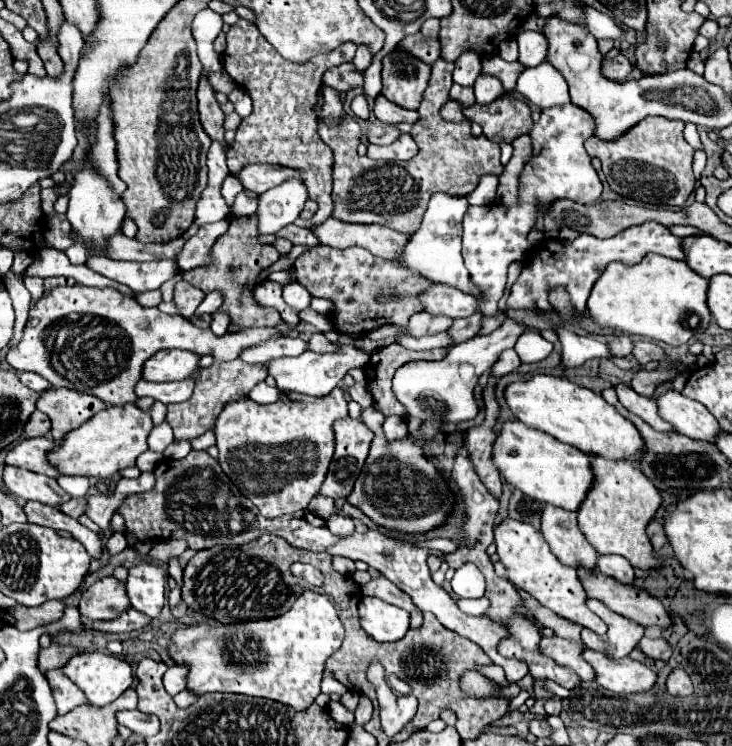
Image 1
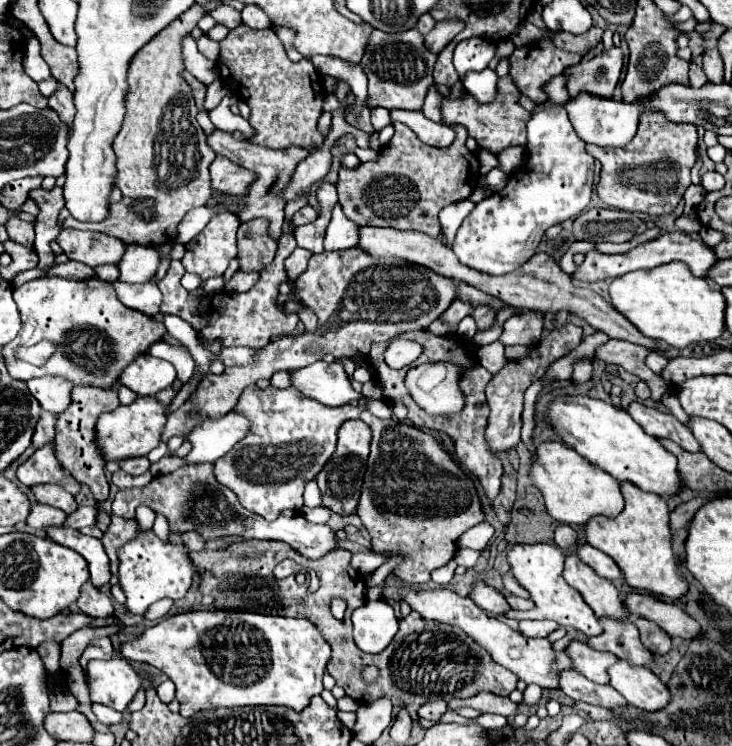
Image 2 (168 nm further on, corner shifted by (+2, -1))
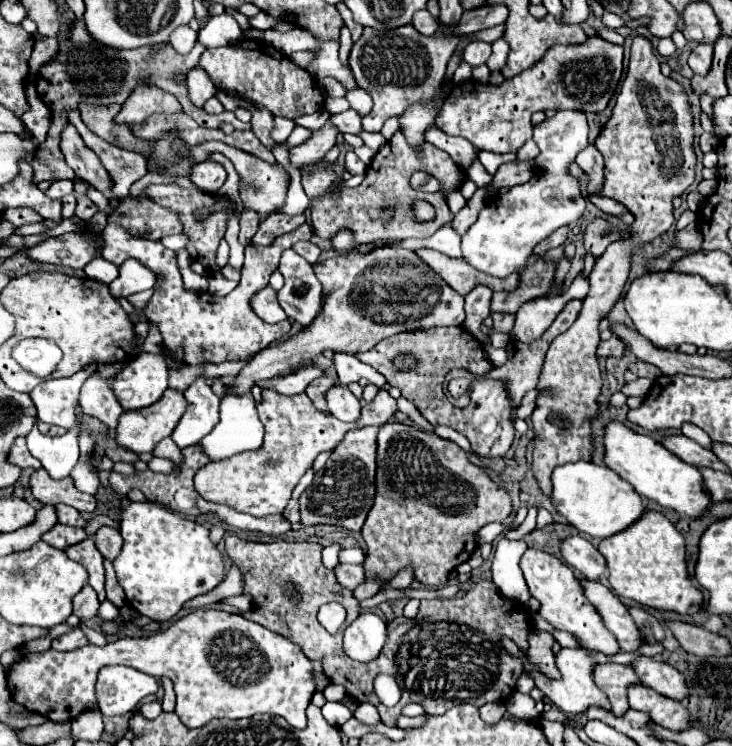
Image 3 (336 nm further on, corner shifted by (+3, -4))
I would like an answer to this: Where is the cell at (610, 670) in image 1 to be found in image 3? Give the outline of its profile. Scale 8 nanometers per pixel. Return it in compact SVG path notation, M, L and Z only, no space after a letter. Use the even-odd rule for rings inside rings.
M644 684L628 686L628 702L630 708L646 712L656 724L670 728L670 730L686 730L688 728L688 712L686 708L668 696L654 692Z

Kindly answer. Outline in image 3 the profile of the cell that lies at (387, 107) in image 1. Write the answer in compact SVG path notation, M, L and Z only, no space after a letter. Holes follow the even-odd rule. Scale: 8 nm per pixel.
M430 126L426 132L424 132L424 138L434 144L436 148L448 152L452 156L452 160L456 164L460 164L464 170L470 166L470 162L476 158L478 150L464 138L454 138L454 136L448 136L444 134L440 128L436 126Z

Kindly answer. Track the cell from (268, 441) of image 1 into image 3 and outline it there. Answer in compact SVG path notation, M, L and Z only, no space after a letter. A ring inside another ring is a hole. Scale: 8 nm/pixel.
M380 389L376 398L362 408L356 422L340 422L332 414L320 412L306 392L296 396L284 396L276 390L262 390L262 400L256 402L256 412L264 424L264 444L256 452L242 452L224 462L210 462L198 470L194 486L198 494L210 502L232 506L238 512L252 516L282 514L292 498L292 490L298 480L312 468L320 452L332 452L344 434L352 428L382 426L396 412L396 400L387 390Z

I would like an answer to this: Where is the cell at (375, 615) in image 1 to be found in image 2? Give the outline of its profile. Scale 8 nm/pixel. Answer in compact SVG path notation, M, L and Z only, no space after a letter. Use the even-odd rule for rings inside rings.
M367 601L353 611L353 639L365 653L381 653L399 629L393 607L385 601Z

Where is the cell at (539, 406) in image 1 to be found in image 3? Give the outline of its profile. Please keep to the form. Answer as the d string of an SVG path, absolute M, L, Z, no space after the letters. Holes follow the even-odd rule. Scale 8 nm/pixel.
M618 420L608 422L604 428L604 464L622 480L630 482L640 496L660 504L662 508L672 508L682 516L700 518L712 504L710 494L704 488L702 474L696 466L682 462L654 438L638 434Z

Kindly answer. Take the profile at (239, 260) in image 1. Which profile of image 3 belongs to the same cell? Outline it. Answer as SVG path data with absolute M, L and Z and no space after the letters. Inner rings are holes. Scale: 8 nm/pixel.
M276 212L276 214L268 216L264 222L260 222L258 232L256 232L254 238L252 238L252 244L254 244L254 246L270 246L278 236L296 230L296 228L298 228L300 224L304 224L304 222L306 222L306 216L304 216L304 214L288 216L288 214Z

